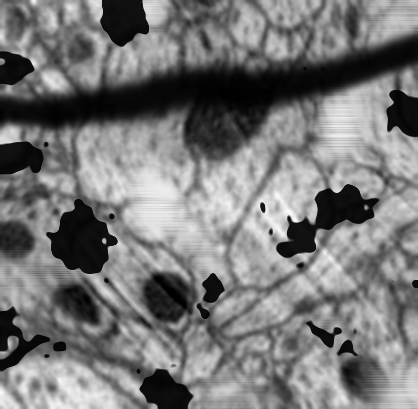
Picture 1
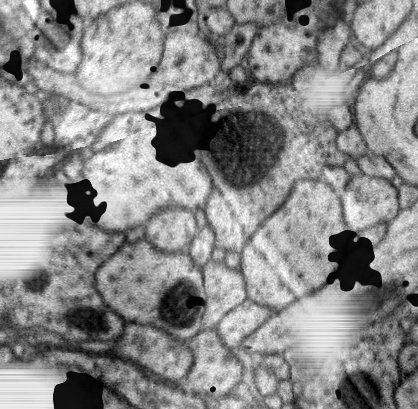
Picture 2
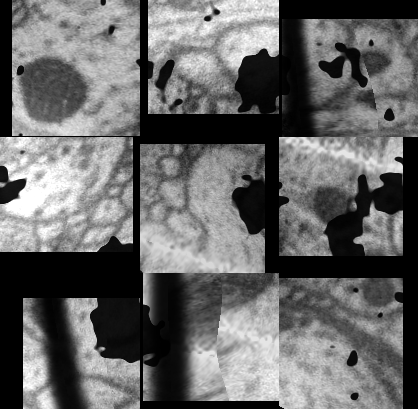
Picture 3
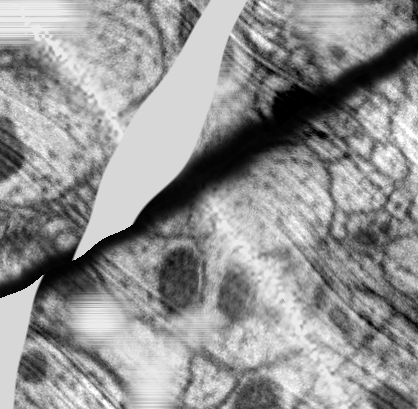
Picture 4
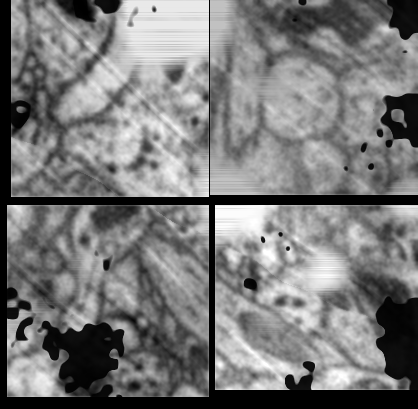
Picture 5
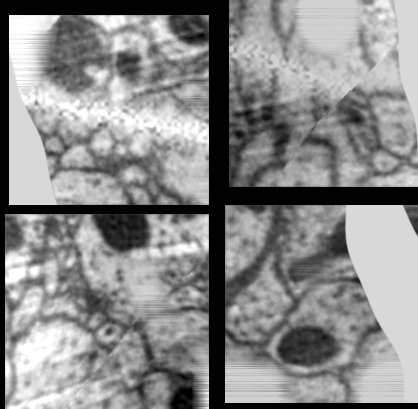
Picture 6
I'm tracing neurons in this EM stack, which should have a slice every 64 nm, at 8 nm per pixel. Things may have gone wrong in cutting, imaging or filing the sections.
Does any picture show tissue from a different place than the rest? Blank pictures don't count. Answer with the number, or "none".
5

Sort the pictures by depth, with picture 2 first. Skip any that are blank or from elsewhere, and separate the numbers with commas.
2, 1, 3, 6, 4

